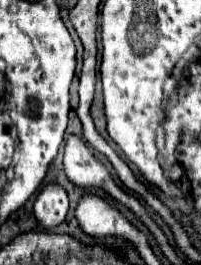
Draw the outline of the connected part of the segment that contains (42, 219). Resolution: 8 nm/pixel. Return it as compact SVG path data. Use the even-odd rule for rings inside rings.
M55 183L47 185L33 207L35 219L43 229L53 229L57 225L61 225L65 221L69 209L69 199L67 199L67 191Z

